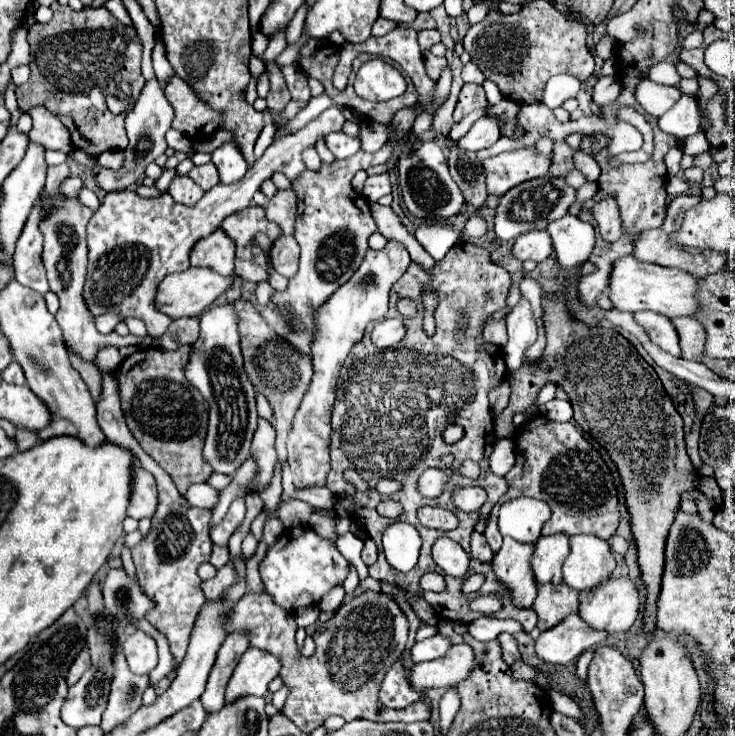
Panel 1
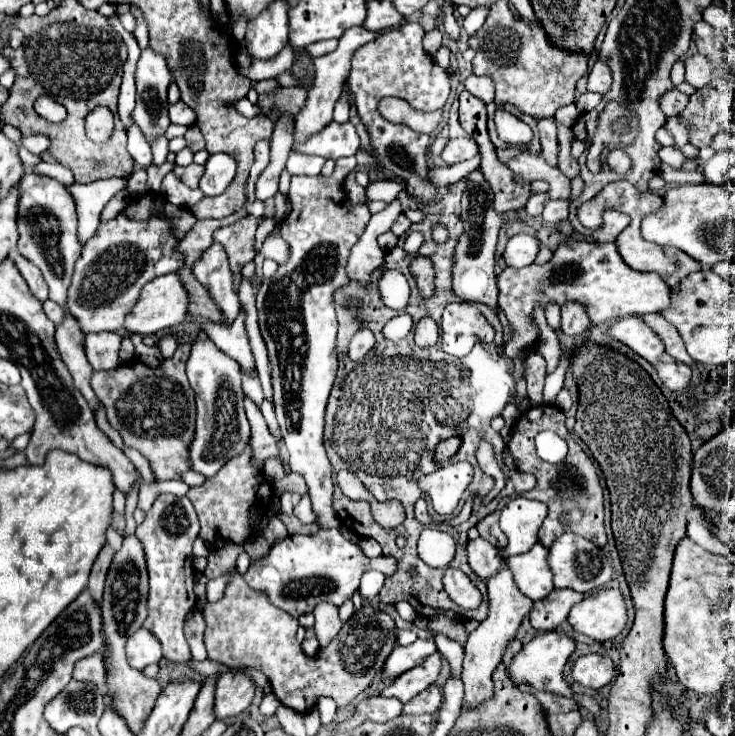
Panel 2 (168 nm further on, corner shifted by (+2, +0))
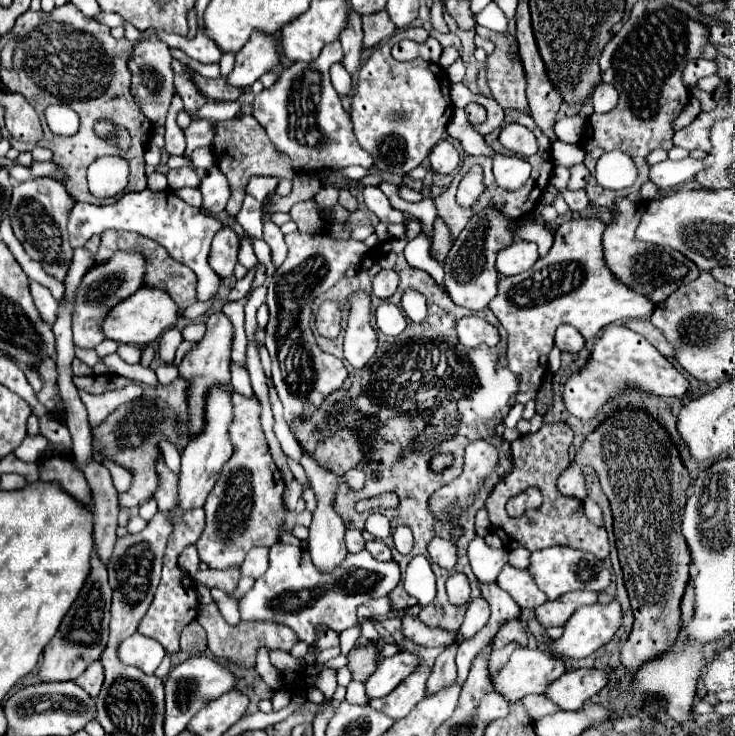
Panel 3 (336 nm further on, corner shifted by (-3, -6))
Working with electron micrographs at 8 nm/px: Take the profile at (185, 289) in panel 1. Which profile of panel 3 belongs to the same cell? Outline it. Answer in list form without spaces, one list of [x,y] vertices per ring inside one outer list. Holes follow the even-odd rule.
[[[141,287],[139,291],[135,291],[135,295],[123,299],[123,303],[117,303],[107,317],[101,323],[101,331],[105,335],[105,339],[117,341],[117,343],[127,343],[127,345],[149,345],[155,339],[159,339],[159,335],[173,327],[177,323],[177,305],[173,303],[173,299],[167,295],[167,291],[161,289],[149,289],[149,287]]]

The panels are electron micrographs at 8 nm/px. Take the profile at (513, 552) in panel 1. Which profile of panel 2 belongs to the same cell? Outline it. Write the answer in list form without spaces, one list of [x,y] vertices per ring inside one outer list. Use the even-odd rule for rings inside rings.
[[[502,557],[502,569],[490,577],[488,581],[488,599],[490,599],[490,613],[488,617],[478,625],[468,635],[466,643],[466,653],[464,653],[464,671],[462,671],[462,681],[464,681],[464,705],[480,705],[490,697],[490,677],[496,669],[496,665],[504,657],[504,649],[510,645],[512,639],[516,639],[516,631],[522,625],[522,619],[530,613],[532,601],[518,593],[518,585],[514,585],[514,577],[510,577],[510,569],[506,569],[506,559]]]

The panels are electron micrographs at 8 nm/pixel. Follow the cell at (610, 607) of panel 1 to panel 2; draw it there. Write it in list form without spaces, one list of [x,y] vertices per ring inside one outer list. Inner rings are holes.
[[[602,589],[588,593],[568,615],[574,631],[594,641],[614,639],[628,621],[628,611],[620,589]]]

